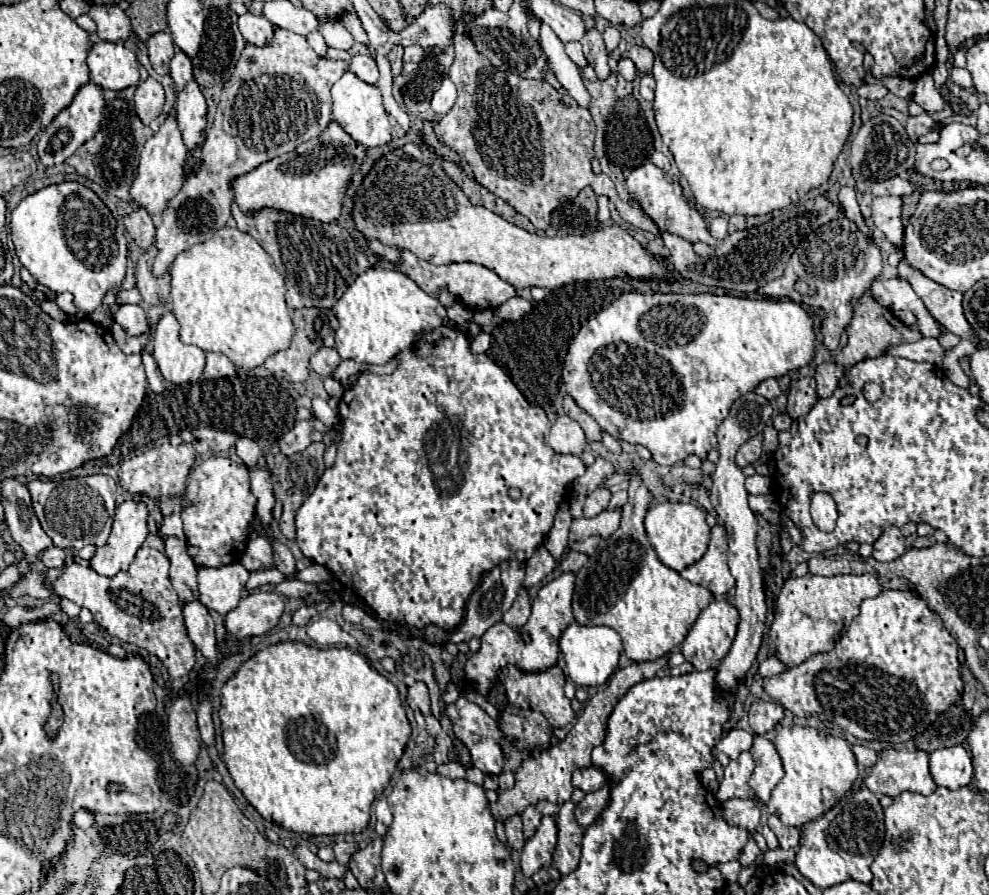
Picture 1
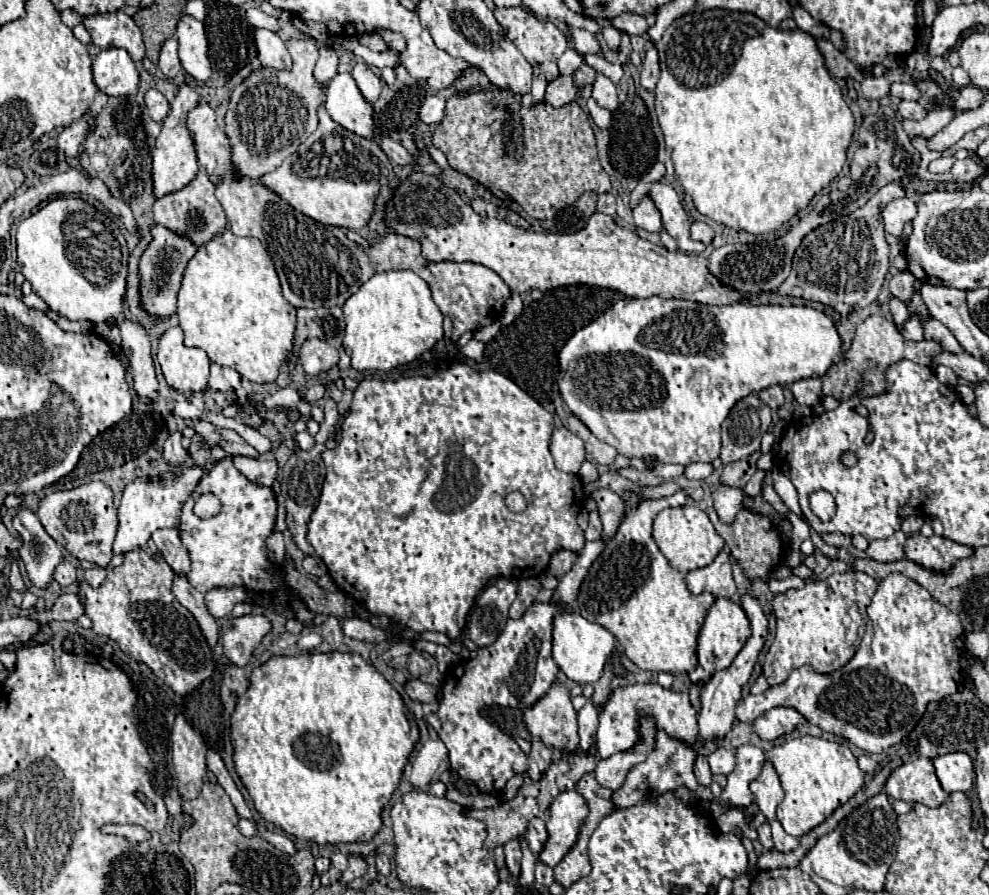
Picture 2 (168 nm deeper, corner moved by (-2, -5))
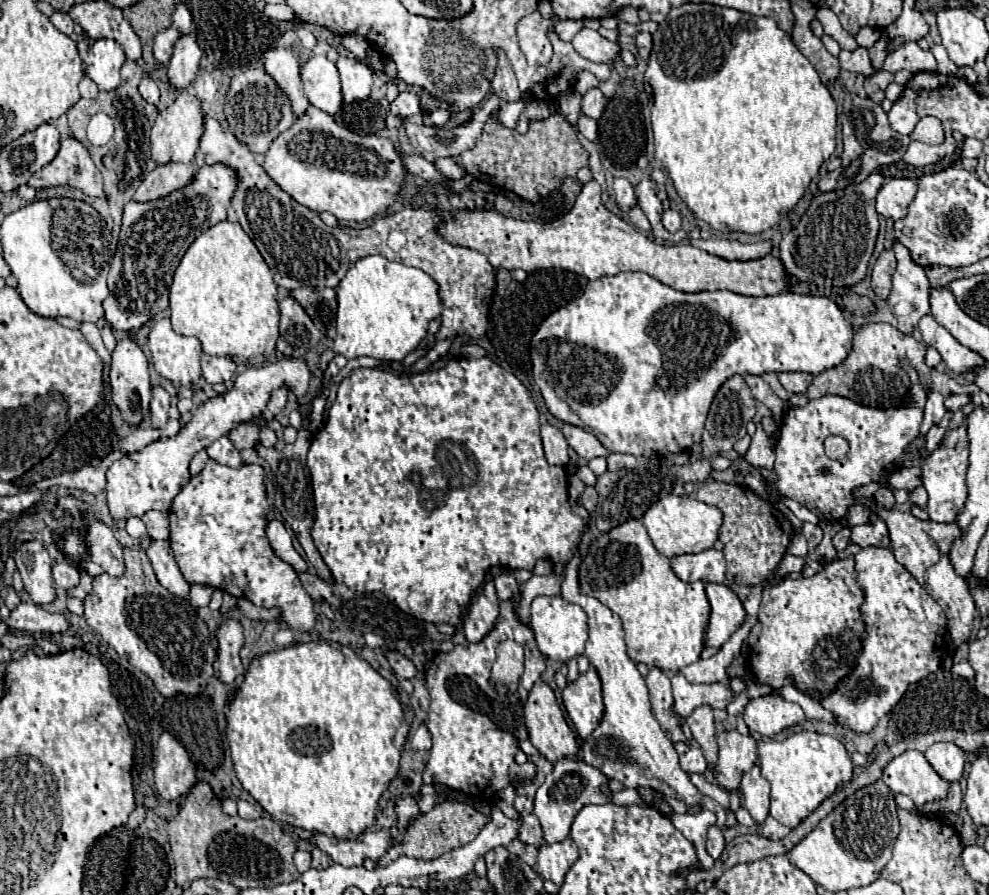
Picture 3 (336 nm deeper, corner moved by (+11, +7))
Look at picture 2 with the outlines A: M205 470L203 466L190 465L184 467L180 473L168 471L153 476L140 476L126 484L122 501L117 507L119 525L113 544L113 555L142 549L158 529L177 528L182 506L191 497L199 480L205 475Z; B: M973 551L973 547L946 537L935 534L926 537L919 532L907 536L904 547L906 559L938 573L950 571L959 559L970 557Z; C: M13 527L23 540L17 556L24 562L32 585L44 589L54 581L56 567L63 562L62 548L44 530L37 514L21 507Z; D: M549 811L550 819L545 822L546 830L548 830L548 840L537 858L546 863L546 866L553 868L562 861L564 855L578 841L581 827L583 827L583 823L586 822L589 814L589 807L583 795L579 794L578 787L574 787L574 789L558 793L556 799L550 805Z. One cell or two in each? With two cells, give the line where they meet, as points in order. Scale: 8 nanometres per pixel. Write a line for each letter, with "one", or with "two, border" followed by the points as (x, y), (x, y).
A: one
B: one
C: one
D: one

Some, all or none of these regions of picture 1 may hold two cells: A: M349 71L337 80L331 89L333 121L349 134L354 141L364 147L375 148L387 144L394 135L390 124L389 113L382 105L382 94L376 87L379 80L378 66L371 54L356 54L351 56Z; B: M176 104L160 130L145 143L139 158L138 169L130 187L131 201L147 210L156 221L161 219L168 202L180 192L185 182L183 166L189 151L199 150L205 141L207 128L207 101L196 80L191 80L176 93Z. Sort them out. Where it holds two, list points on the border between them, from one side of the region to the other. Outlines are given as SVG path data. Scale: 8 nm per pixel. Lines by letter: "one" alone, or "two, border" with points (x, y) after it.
A: two, border (349, 71), (362, 79), (374, 85)
B: two, border (173, 109), (183, 143), (189, 150)

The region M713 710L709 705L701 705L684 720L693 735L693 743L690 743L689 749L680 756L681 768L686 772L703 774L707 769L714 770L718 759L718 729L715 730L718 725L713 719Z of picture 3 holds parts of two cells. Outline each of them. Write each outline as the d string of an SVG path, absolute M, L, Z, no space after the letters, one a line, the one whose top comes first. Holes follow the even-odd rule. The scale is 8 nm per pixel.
M701 705L694 709L690 715L685 718L684 723L689 725L693 735L693 743L701 746L707 758L708 769L714 770L714 765L718 759L718 743L716 743L716 734L718 728L713 719L713 708L709 705Z
M690 743L689 749L680 756L680 764L686 772L703 774L708 769L705 753L696 743Z

